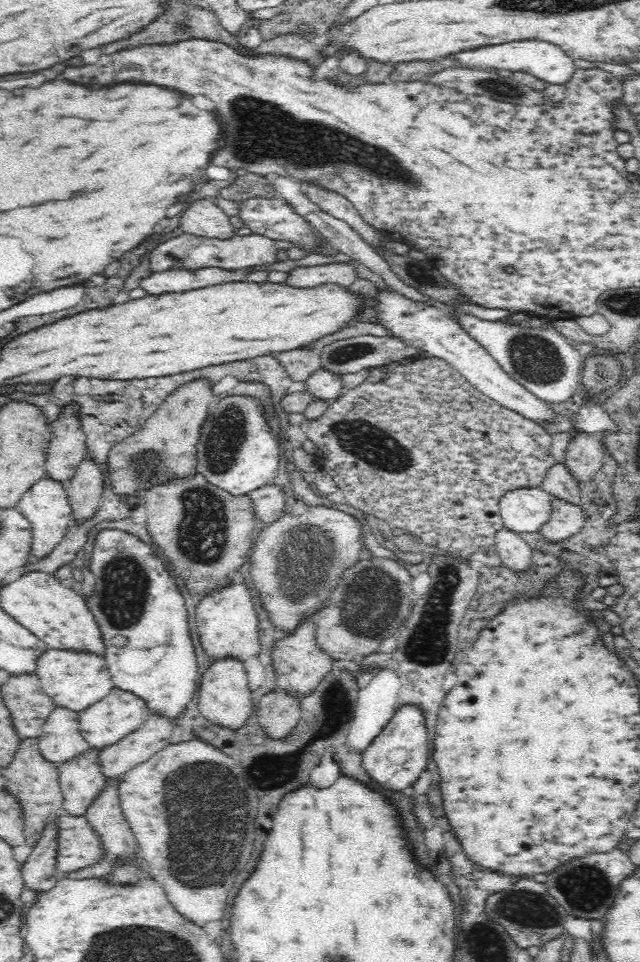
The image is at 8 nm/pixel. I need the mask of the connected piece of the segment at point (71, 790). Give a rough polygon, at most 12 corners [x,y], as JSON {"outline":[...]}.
{"outline":[[92,747],[56,764],[61,806],[84,816],[108,783]]}

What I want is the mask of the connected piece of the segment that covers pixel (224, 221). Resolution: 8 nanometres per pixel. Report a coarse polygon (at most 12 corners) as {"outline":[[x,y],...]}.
{"outline":[[192,198],[180,230],[229,237],[237,224],[213,201]]}

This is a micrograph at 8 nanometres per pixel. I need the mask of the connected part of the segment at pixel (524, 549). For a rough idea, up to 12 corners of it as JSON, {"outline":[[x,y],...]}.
{"outline":[[500,529],[494,551],[499,566],[527,572],[533,550],[519,533]]}

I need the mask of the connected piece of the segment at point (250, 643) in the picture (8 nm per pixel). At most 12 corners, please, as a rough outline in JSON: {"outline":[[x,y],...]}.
{"outline":[[234,579],[196,604],[194,638],[215,661],[260,654],[252,595]]}

